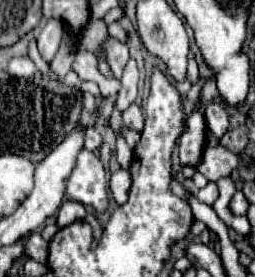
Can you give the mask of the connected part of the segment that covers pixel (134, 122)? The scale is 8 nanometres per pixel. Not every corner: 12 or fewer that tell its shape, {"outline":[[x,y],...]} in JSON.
{"outline":[[132,103],[124,111],[128,129],[142,131],[144,115],[140,105]]}

